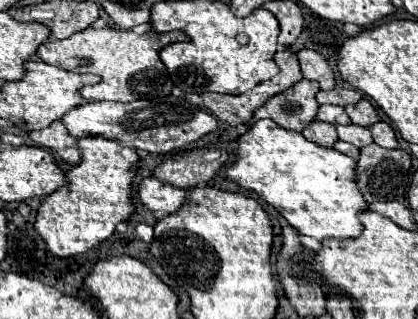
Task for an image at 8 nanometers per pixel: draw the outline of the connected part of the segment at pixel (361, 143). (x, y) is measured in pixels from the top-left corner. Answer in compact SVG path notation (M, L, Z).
M337 125L335 129L337 129L337 135L339 135L341 141L347 141L347 143L359 147L359 149L365 147L365 145L369 145L373 141L371 131L367 127L359 127L359 125L347 125L347 127L343 127L343 125Z

